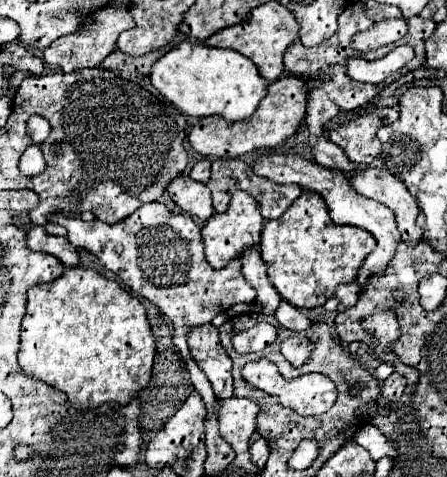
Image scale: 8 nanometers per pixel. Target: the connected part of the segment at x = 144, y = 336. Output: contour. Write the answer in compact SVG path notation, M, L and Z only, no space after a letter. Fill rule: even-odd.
M70 267L58 281L28 289L18 363L28 377L64 391L74 407L100 407L104 403L128 405L142 389L146 389L152 375L154 353L156 339L150 331L144 305L126 293L116 281L104 279L92 269Z

